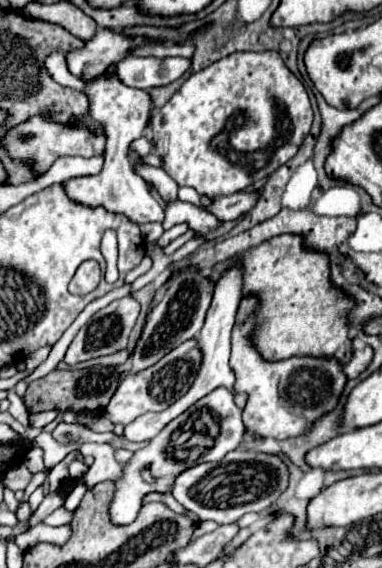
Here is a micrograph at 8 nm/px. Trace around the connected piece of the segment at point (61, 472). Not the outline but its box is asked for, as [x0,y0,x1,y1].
[47,451,79,495]

